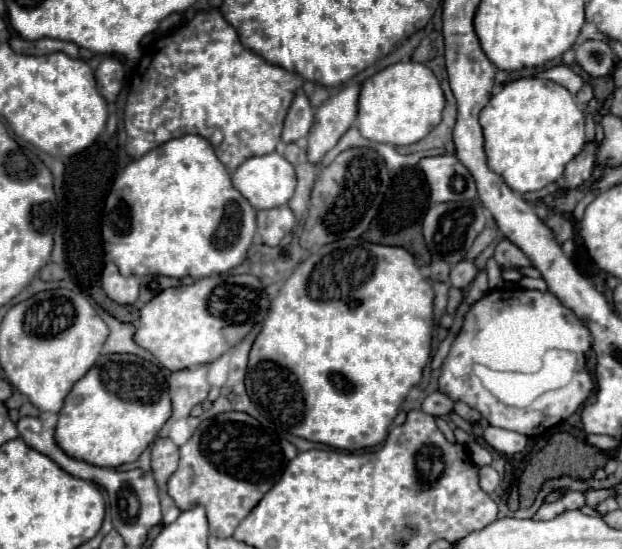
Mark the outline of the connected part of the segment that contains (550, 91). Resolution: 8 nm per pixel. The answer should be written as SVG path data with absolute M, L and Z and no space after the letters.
M519 78L499 88L491 96L489 104L481 110L479 124L485 136L485 154L489 168L503 176L505 184L519 194L541 190L547 184L559 180L565 166L579 154L581 146L585 144L585 116L577 106L573 94L565 86L543 78Z

